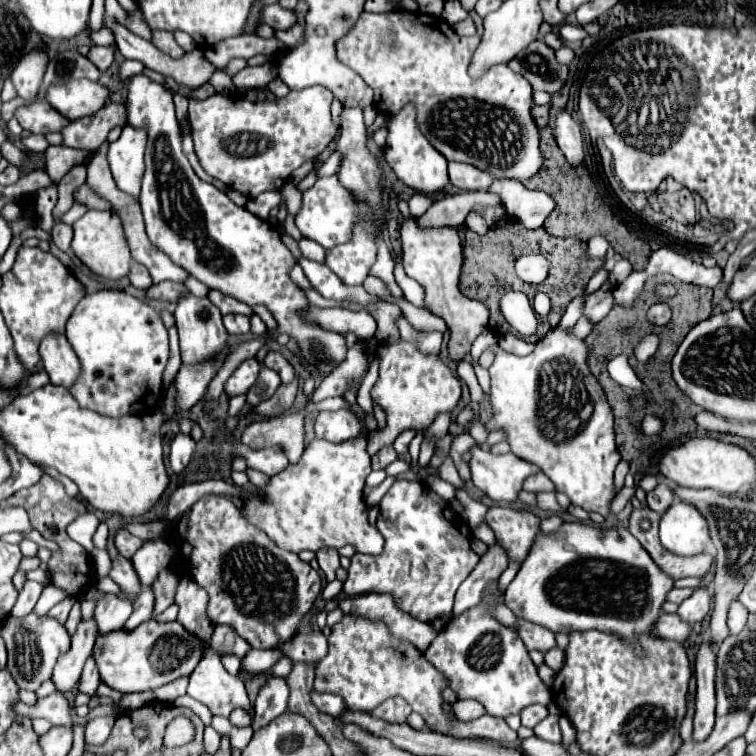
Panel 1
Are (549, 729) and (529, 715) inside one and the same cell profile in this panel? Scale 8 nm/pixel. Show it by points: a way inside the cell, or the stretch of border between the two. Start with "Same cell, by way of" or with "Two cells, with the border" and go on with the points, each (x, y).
Two cells, with the border (533, 728), (536, 725), (538, 725), (540, 721), (543, 721), (546, 717), (548, 717), (549, 711), (547, 706)

